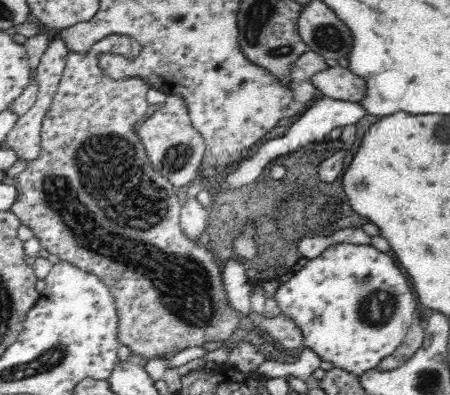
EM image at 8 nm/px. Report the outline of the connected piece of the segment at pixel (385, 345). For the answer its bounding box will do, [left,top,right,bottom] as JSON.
[272,243,418,379]

